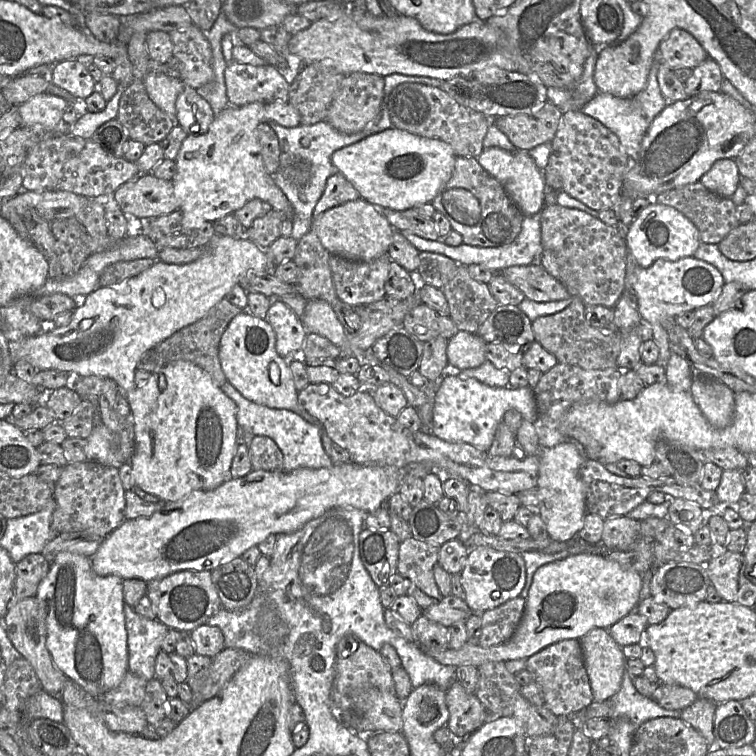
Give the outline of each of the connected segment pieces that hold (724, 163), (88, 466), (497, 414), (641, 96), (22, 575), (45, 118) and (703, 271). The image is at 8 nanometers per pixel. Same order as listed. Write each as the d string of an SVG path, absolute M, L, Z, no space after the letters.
M735 159L717 160L700 179L709 191L724 198L731 198L737 190L741 176Z
M94 461L66 465L55 485L56 509L51 524L52 531L57 534L85 531L107 537L126 520L125 492L115 467Z
M448 371L441 378L436 391L431 433L443 441L469 444L477 450L488 452L498 425L503 422L505 412L510 409L517 410L523 420L538 426L538 412L532 388L490 387L475 378L462 379Z
M657 57L651 67L646 86L637 95L619 98L607 93L597 93L593 99L581 109L582 113L598 120L613 132L619 138L629 159L633 161L636 161L639 156L642 140L653 120L668 105L667 100L661 93L657 80L659 65L660 59Z
M30 554L15 564L14 598L16 600L36 595L40 582L49 572L50 563L42 554Z
M46 92L37 94L18 106L21 125L27 127L55 127L63 121L68 102Z
M693 256L684 257L677 261L657 259L648 268L639 266L635 275L633 295L635 295L638 312L641 318L651 326L652 339L659 348L657 364L665 368L671 355L668 334L661 325L662 320L712 305L724 284L722 274L715 266Z

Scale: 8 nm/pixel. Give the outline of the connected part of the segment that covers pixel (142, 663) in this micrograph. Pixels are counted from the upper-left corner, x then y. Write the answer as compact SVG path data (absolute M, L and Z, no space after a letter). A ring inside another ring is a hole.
M126 603L124 614L129 671L150 681L155 677L156 657L169 627L157 619L140 616Z

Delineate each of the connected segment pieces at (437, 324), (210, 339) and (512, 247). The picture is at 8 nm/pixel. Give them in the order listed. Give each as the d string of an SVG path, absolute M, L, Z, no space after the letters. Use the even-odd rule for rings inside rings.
M422 303L405 315L402 328L423 343L436 337L449 340L458 332L449 316L442 316Z
M226 298L216 304L199 321L179 330L166 340L143 354L137 363L136 370L158 372L163 367L176 361L188 361L205 370L221 388L227 379L222 371L218 352L221 337L231 320L243 312L242 309L232 305Z
M541 212L524 216L522 229L515 240L509 245L502 247L475 247L462 243L460 246L452 247L448 246L443 240L431 241L412 235L405 231L399 231L406 239L420 252L431 252L441 254L452 260L458 265L470 266L480 265L488 268L493 273L498 273L501 270L512 266L526 266L530 264L540 265L540 256L543 251L541 242Z

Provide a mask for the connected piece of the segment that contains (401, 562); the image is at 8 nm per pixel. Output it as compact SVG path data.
M410 537L399 544L397 573L408 580L407 596L425 610L441 601L433 571L439 548Z

